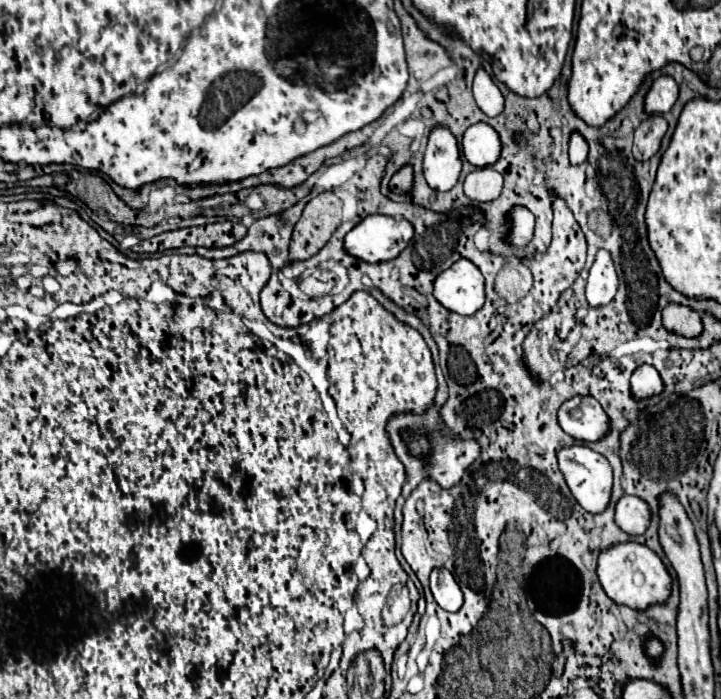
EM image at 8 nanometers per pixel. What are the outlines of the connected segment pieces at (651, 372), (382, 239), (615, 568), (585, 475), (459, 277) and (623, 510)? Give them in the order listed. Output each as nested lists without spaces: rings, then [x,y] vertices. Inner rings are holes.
[[[642,365],[634,371],[630,379],[630,391],[636,399],[646,399],[660,395],[664,391],[664,381],[652,365]]]
[[[370,215],[346,233],[344,251],[366,263],[382,263],[398,257],[412,235],[414,227],[408,221],[396,223],[388,215]]]
[[[618,543],[602,551],[598,559],[598,579],[612,601],[636,611],[644,611],[656,603],[666,603],[672,593],[672,577],[664,563],[652,549],[640,543]]]
[[[574,445],[558,453],[558,463],[572,495],[588,513],[596,515],[604,511],[604,507],[608,507],[610,495],[612,495],[612,467],[604,455],[588,449],[586,445]]]
[[[468,259],[456,261],[434,281],[434,297],[458,315],[474,315],[484,305],[484,277]]]
[[[624,495],[616,503],[616,525],[628,535],[646,533],[648,523],[650,523],[650,507],[648,503],[644,503],[644,499],[634,495]]]

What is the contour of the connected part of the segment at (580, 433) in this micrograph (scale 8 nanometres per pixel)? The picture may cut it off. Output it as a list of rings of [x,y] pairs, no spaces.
[[[590,395],[568,399],[558,411],[558,423],[570,437],[584,443],[598,441],[610,431],[608,415]]]

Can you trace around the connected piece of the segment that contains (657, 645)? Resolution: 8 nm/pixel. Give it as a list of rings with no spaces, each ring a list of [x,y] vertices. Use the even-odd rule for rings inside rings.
[[[648,637],[648,639],[646,639],[646,653],[648,653],[654,661],[660,659],[662,651],[664,651],[664,645],[662,645],[656,637]]]

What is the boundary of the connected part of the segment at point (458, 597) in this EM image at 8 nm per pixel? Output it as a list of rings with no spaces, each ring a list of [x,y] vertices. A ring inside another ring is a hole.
[[[434,569],[430,573],[430,589],[432,589],[436,603],[444,611],[458,611],[464,603],[462,591],[448,569]]]

